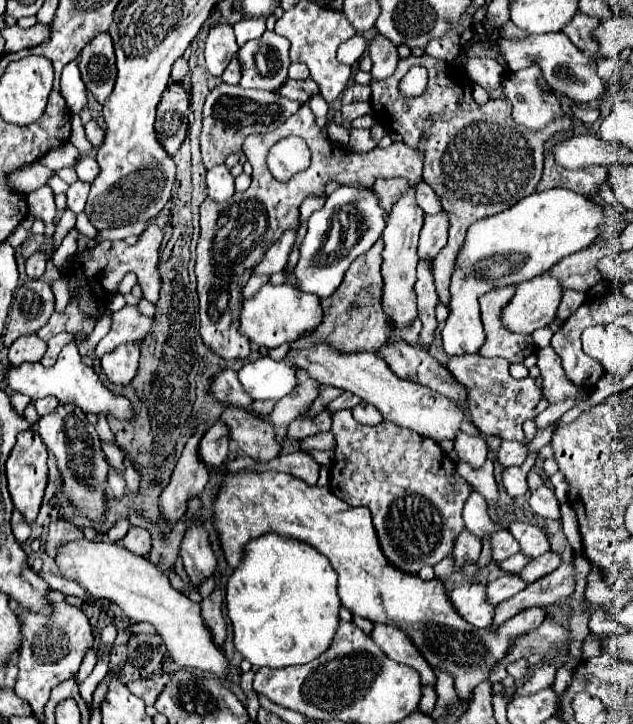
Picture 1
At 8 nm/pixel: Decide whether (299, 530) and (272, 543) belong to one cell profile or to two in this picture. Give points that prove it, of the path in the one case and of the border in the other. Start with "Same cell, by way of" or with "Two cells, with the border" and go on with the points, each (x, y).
Two cells, with the border (239, 565), (246, 555), (246, 546), (256, 538), (266, 534), (279, 534), (280, 536), (310, 544), (312, 548), (318, 550), (327, 559)

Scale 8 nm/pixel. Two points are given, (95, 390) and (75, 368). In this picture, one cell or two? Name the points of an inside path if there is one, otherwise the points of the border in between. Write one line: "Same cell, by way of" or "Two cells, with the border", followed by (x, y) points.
Same cell, by way of (83, 380)

